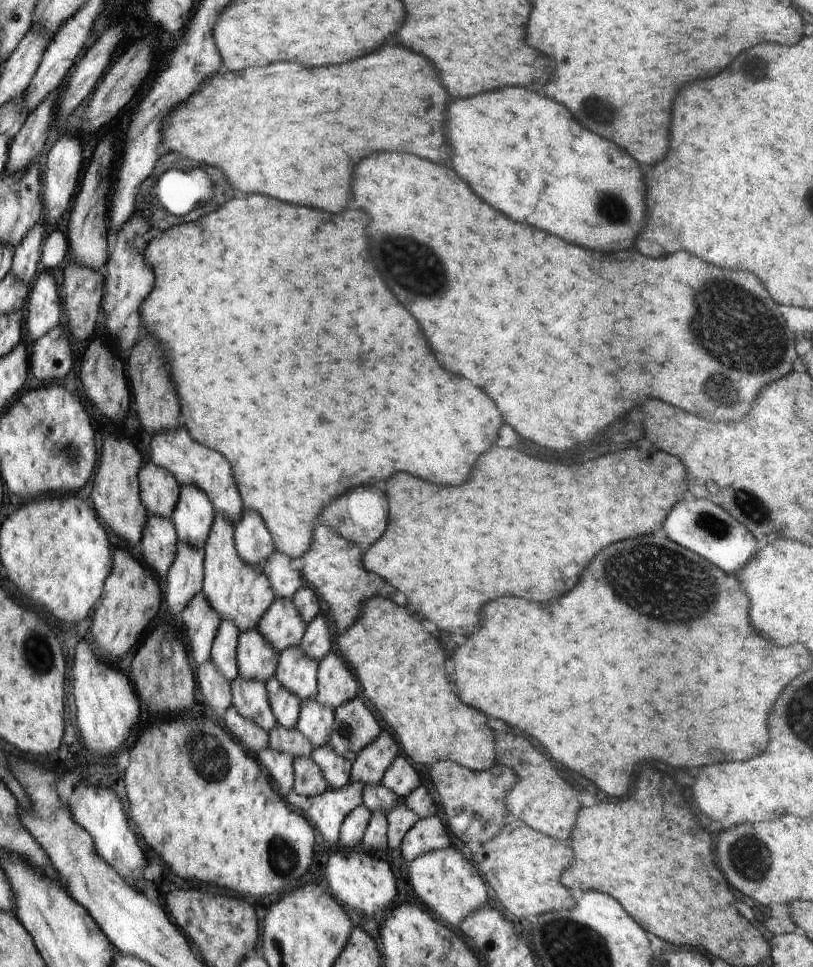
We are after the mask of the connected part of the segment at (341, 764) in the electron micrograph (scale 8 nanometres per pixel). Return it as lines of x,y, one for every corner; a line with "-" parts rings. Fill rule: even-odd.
329,742
316,747
310,755
313,761
322,769
329,788
337,789
351,781
353,761
341,754
337,754

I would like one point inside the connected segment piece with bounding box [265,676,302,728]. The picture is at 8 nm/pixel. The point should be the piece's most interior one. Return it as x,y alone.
286,707

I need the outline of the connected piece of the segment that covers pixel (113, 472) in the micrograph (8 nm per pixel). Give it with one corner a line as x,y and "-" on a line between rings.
106,436
104,448
96,478
94,478
94,490
92,500
96,510
99,510
100,518
108,523
114,532
124,538
128,544
138,544
142,541
143,530
147,525
148,510
141,498
138,470
142,468
142,456
132,441
116,436

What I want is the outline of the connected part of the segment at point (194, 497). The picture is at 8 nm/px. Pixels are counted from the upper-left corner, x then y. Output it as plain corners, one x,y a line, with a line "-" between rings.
182,485
178,502
170,516
179,542
204,545
215,513
213,504
202,489
194,485

